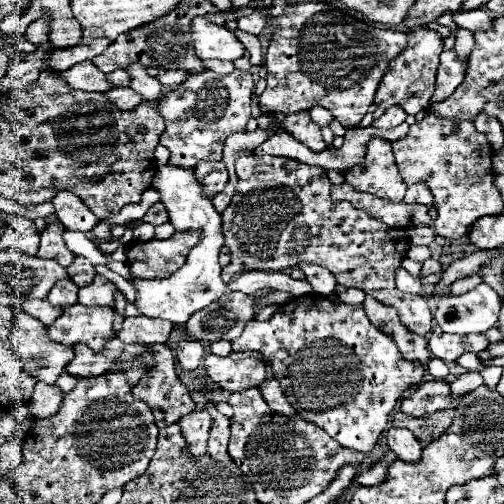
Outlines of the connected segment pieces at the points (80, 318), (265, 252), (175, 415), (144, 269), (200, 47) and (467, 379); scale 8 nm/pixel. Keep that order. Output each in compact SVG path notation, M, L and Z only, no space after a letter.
M70 305L64 313L48 327L48 337L54 343L62 343L72 347L74 343L88 345L90 349L102 349L112 331L114 309L112 307L86 307L86 305Z
M248 155L236 161L236 175L238 175L236 193L232 197L230 207L226 207L226 211L222 213L224 243L230 247L232 253L230 265L222 269L222 279L226 283L230 283L234 275L246 271L282 271L302 261L316 263L330 269L338 285L362 289L364 293L372 295L380 303L394 307L400 315L402 325L408 331L422 337L430 333L433 317L426 299L420 294L402 292L394 285L394 271L400 267L408 251L410 245L408 239L398 241L398 229L386 229L382 221L366 215L364 211L352 207L346 201L342 203L332 201L330 181L326 177L326 171L322 171L322 167L304 165L288 157Z
M152 343L146 349L154 355L154 367L142 375L140 383L134 389L134 397L140 397L142 401L146 401L150 405L158 427L168 427L172 423L178 423L178 419L182 415L192 413L194 411L194 401L190 399L190 393L188 393L186 385L176 375L174 353L170 351L170 347L162 345L162 343Z
M196 229L178 231L164 241L132 242L126 247L129 270L140 279L160 279L178 271L194 245L198 245L200 233Z
M196 17L192 21L192 43L200 59L236 61L244 55L244 45L224 25Z
M468 371L468 373L460 375L456 381L450 383L450 395L452 395L452 399L456 399L458 395L464 395L464 393L474 391L482 383L484 383L484 379L482 379L480 371Z

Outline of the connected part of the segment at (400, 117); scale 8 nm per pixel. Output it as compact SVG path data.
M390 107L390 109L386 109L386 113L382 117L374 119L372 125L374 127L396 127L396 125L404 123L404 119L406 119L406 113L400 107Z

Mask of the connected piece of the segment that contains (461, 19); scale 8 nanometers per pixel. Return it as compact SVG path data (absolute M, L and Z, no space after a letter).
M474 9L474 11L462 11L454 15L454 23L458 29L468 29L468 31L480 31L480 29L490 29L492 27L492 17L484 9Z

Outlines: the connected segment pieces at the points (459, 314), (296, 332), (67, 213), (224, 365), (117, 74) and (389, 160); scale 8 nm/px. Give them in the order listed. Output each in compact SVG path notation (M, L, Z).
M480 283L458 297L442 295L436 303L434 319L444 333L486 333L498 323L500 307L498 293L488 283Z
M318 293L292 297L264 323L252 319L244 333L232 341L232 351L262 353L294 411L302 415L302 419L318 423L318 427L322 427L342 447L362 453L374 449L378 437L388 425L388 415L392 413L394 405L404 397L404 391L418 387L424 377L422 363L406 361L398 353L398 347L392 343L392 339L366 319L362 305L332 303L328 297Z
M58 191L52 199L52 205L56 207L58 221L70 229L70 231L82 231L88 233L94 229L94 225L100 221L86 205L84 201L74 195L72 191Z
M208 355L204 361L206 375L226 391L244 391L248 387L258 387L266 379L266 363L258 357L248 359L228 359Z
M118 69L118 71L112 71L106 75L106 81L112 85L112 87L130 87L130 77L126 75L124 69Z
M372 139L364 165L358 167L358 171L344 175L344 179L358 191L386 197L390 201L402 201L406 193L406 183L398 173L392 147L384 139Z

